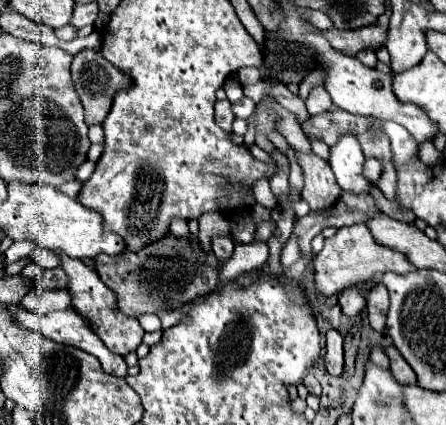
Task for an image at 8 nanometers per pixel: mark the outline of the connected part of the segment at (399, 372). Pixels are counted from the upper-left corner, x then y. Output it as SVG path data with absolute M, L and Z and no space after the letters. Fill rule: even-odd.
M391 345L391 347L387 347L385 349L385 353L387 353L387 357L389 357L389 361L391 361L391 373L393 373L393 377L401 383L401 385L411 385L411 383L415 383L417 381L417 377L415 377L415 373L413 373L413 369L409 367L409 363L401 357L401 353Z

